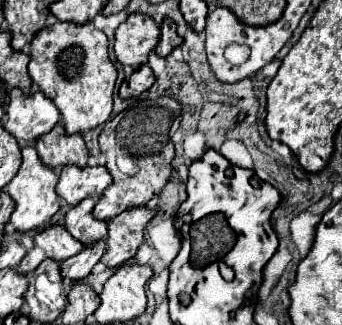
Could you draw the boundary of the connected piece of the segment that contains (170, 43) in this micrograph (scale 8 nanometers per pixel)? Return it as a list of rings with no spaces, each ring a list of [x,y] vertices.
[[[164,17],[162,23],[160,23],[160,43],[154,49],[156,55],[166,57],[180,43],[182,43],[182,37],[176,33],[176,23],[172,19]]]

